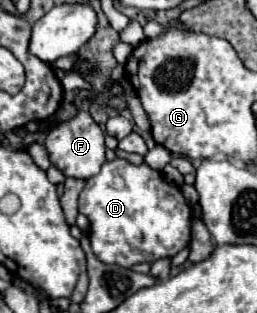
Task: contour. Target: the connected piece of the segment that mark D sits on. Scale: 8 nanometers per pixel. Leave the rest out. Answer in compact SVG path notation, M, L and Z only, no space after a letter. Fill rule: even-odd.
M112 159L102 165L102 171L88 179L78 209L88 217L88 237L94 255L102 263L114 263L120 267L132 267L140 261L156 261L162 257L174 257L190 245L192 239L192 211L178 185L164 179L162 171L150 169L146 163L134 165L126 159ZM132 253L140 255L140 261L132 259Z

